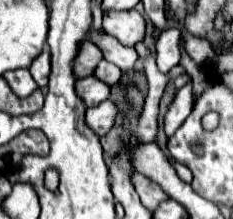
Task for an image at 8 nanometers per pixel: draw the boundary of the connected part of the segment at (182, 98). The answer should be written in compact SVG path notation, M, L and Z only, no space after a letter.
M187 83L185 87L181 87L175 93L175 99L171 101L171 105L165 113L165 123L163 123L167 137L171 137L177 131L177 127L187 119L187 115L193 109L193 101L195 101L193 99L193 83Z

